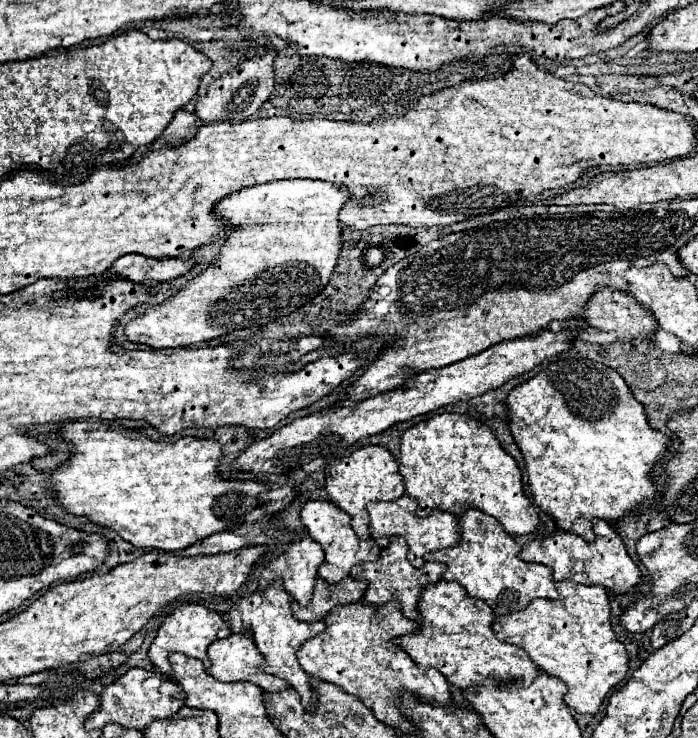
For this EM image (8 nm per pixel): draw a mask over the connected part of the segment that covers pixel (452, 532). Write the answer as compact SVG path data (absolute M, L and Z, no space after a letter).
M402 496L400 500L394 502L372 502L368 504L368 514L370 514L370 532L372 538L380 548L386 548L392 538L400 536L408 542L408 560L414 564L414 568L420 568L424 564L424 554L442 550L448 546L456 546L460 542L460 524L456 516L448 512L432 512L426 518L416 516L416 502L408 496Z

